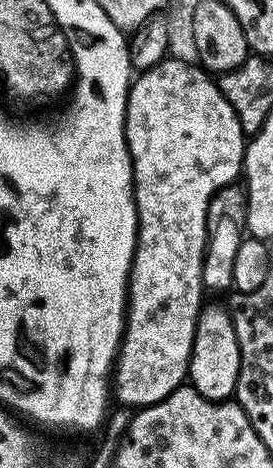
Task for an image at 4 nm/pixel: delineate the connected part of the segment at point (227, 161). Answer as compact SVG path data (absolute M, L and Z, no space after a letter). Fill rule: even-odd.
M166 59L155 67L136 74L129 87L129 98L125 104L125 141L129 144L129 157L133 161L133 197L137 201L137 250L133 256L133 266L129 272L129 292L127 294L127 316L125 333L121 337L121 348L117 351L115 368L111 374L111 389L122 406L144 407L159 403L171 391L180 389L189 372L189 356L193 353L193 336L197 326L197 316L201 314L203 286L201 284L201 268L205 258L205 220L209 200L225 185L234 184L242 176L245 160L247 135L241 130L239 119L221 94L221 86L200 64L188 65L185 61Z

